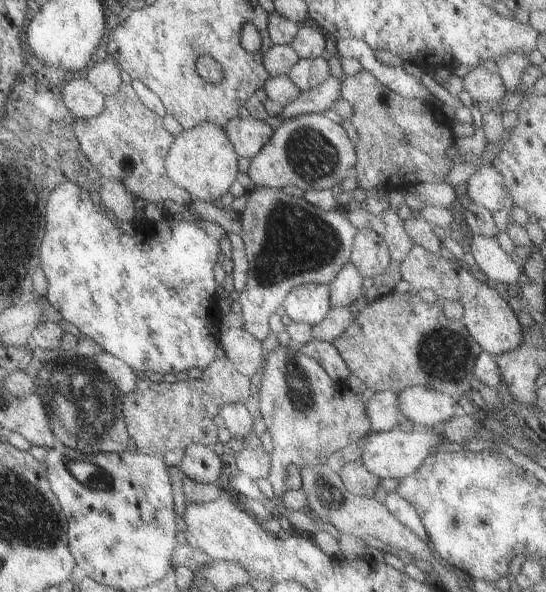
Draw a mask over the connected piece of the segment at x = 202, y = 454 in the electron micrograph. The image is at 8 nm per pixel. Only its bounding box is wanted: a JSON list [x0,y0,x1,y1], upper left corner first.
[178,444,221,484]

